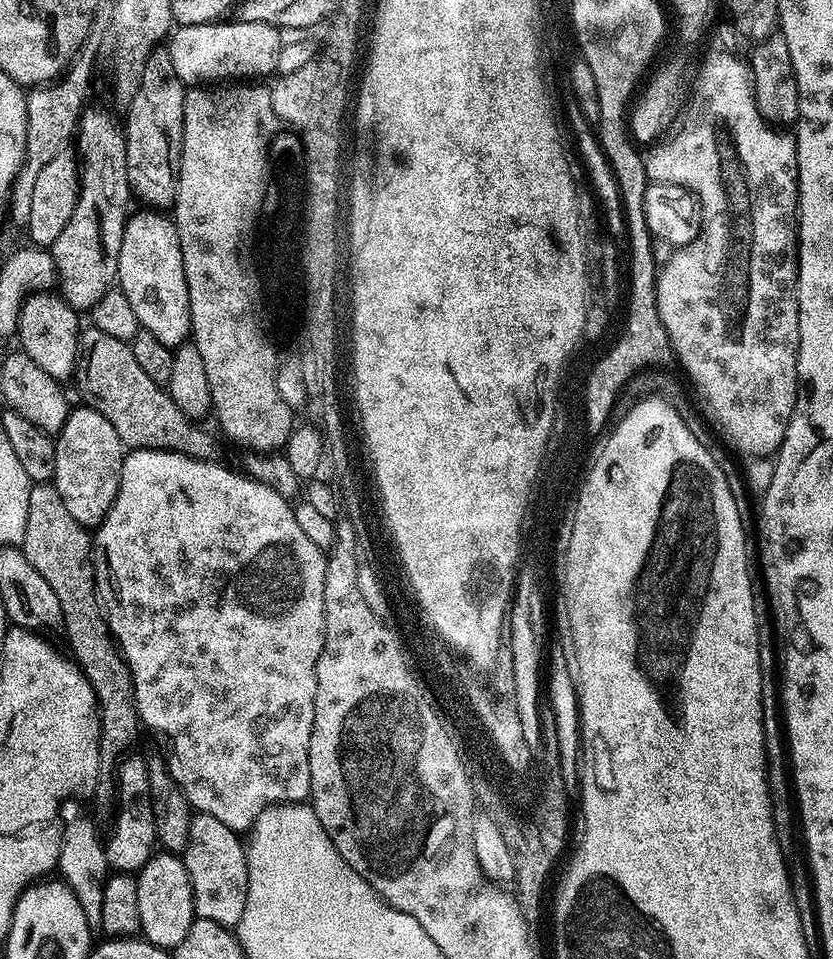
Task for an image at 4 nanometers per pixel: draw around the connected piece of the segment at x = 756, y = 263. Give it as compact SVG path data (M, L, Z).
M716 52L704 60L700 68L700 77L692 88L692 101L688 104L689 112L685 111L684 129L681 132L673 131L672 140L665 139L647 149L644 156L644 169L649 181L654 184L677 184L695 194L700 202L700 233L694 242L685 248L675 249L668 260L668 265L659 269L656 278L656 301L662 322L666 326L668 340L672 344L675 359L680 359L684 372L704 391L704 400L712 411L711 419L714 428L722 437L723 443L733 453L741 457L767 456L771 457L784 441L792 411L796 405L796 390L798 382L798 302L796 301L796 277L798 275L798 201L800 190L796 187L798 178L798 162L796 161L796 142L791 135L782 136L770 127L763 118L756 105L752 93L752 74L747 63L735 60L728 52Z

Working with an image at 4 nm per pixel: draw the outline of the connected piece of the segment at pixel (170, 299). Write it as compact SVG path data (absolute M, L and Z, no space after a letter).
M160 210L133 211L124 224L122 250L118 258L118 287L126 294L141 329L170 349L177 349L189 339L192 331L190 294L182 266L178 230Z

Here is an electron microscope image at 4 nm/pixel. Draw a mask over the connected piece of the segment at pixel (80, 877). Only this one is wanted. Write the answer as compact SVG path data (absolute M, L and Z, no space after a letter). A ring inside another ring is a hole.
M69 798L60 806L60 863L59 875L64 883L74 890L74 896L82 906L89 925L96 926L100 923L102 914L102 890L104 881L109 875L108 859L104 853L104 840L102 832L96 829L92 816L84 804L79 804L79 799Z

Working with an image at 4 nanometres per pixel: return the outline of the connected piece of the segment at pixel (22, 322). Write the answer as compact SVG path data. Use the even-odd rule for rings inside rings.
M36 290L31 294L25 295L20 306L20 317L16 323L15 335L20 336L19 347L30 358L34 358L34 363L42 370L46 370L46 374L50 374L50 378L54 378L58 382L64 382L64 379L71 377L76 371L77 356L77 336L82 331L82 323L78 317L77 309L73 308L63 295L56 294L48 290Z

